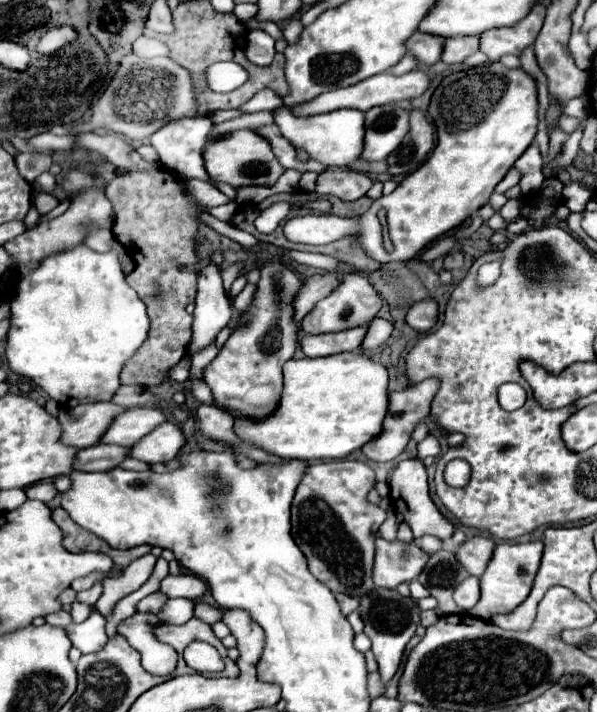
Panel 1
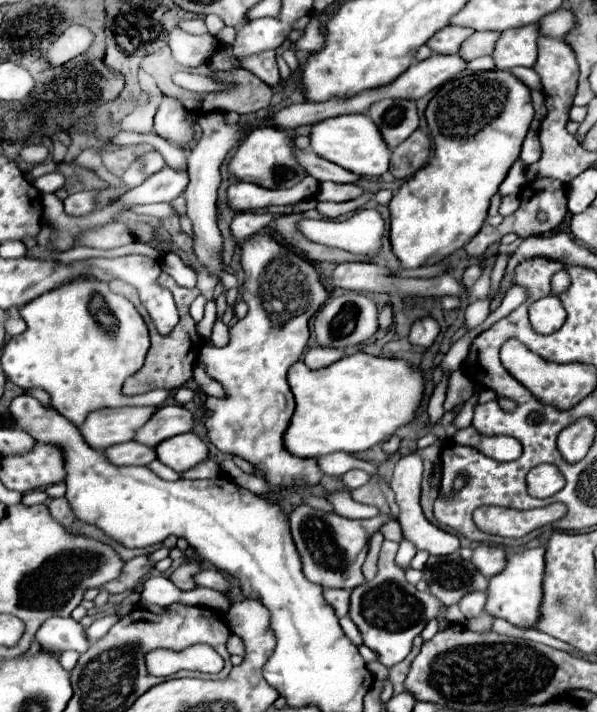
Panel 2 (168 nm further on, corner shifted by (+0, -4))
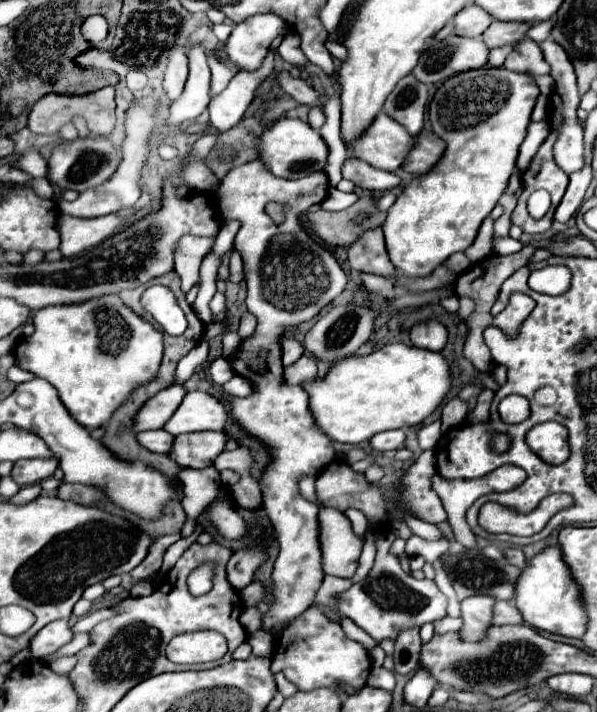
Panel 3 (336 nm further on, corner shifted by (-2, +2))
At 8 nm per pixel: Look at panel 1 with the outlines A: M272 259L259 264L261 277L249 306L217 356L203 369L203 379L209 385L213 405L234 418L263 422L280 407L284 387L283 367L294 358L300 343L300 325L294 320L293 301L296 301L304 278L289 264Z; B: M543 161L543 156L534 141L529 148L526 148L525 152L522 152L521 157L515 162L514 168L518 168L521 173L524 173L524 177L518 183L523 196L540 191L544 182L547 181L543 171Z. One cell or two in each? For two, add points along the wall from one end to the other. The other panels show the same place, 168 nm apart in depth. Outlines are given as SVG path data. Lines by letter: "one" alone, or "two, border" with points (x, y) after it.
A: one
B: one

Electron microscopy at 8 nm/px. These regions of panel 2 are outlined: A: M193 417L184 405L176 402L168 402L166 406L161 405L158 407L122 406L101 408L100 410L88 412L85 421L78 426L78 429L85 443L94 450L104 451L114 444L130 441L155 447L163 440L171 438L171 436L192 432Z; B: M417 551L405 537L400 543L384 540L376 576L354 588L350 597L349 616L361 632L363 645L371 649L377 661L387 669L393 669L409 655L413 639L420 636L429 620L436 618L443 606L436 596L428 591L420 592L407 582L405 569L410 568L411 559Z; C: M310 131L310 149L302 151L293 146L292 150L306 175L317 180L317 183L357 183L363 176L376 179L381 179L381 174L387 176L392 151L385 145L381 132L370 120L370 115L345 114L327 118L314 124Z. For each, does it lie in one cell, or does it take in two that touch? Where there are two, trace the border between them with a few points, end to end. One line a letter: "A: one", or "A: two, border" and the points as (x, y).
A: two, border (156, 407), (151, 415), (135, 431), (132, 437), (133, 440)
B: two, border (399, 543), (395, 553), (395, 562), (404, 570)
C: two, border (309, 150), (312, 150), (320, 157), (353, 171), (359, 177)

